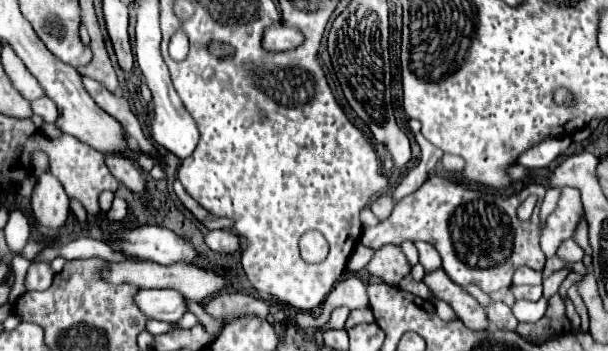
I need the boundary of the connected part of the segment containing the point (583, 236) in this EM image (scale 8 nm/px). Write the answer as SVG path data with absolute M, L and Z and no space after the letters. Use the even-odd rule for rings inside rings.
M581 219L581 221L579 221L579 227L577 227L577 233L575 233L575 237L573 237L573 239L577 241L577 245L579 245L587 255L591 255L589 231L587 231L587 221L585 221L585 219Z

